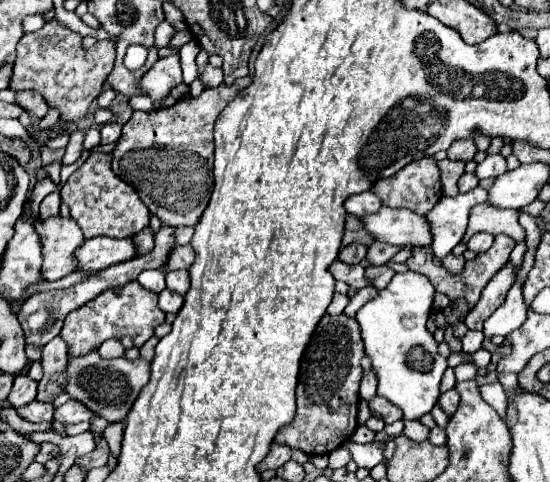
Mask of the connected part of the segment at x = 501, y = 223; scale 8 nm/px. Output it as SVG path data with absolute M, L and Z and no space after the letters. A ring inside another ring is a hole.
M488 202L476 204L470 210L470 222L468 222L468 230L464 234L464 242L480 230L490 232L490 234L508 234L516 242L524 242L524 238L526 238L526 232L518 222L516 210L496 212L496 208L492 208Z

